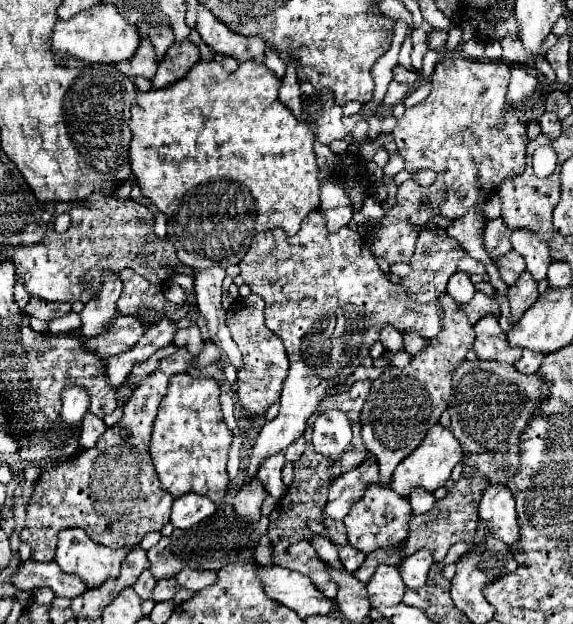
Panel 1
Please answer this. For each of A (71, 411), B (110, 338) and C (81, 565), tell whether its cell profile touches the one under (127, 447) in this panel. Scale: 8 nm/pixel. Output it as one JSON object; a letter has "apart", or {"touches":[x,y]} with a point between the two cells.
{"A":"apart","B":"apart","C":{"touches":[89,537]}}

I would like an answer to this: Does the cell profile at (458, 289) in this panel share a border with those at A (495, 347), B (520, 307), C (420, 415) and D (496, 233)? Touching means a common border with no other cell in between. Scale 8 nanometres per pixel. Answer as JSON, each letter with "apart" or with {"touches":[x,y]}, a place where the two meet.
{"A":"apart","B":"apart","C":{"touches":[453,298]},"D":"apart"}

